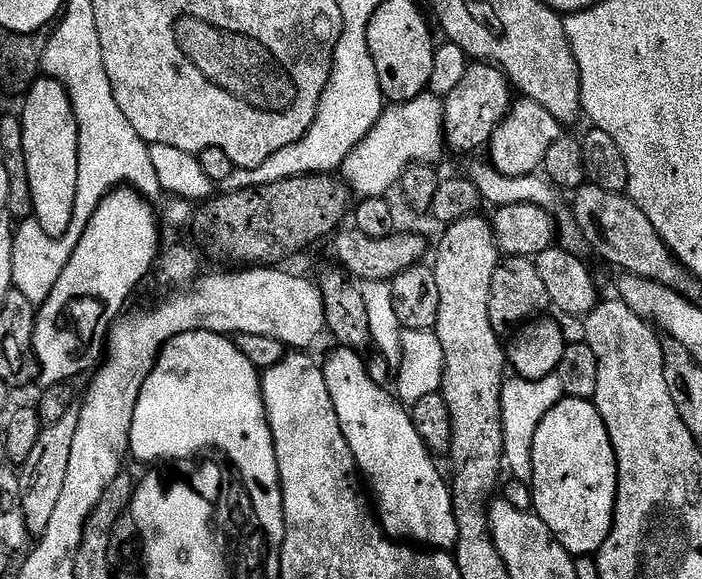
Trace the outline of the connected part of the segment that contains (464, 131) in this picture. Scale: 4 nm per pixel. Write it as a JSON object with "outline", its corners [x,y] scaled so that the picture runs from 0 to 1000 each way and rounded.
{"outline":[[[688,107],[668,109],[664,128],[641,162],[631,168],[632,176],[632,226],[635,230],[637,247],[650,263],[678,263],[684,254],[699,250],[701,233],[707,219],[724,202],[732,178],[732,154],[724,143],[722,131],[714,117],[704,111],[692,111]]]}

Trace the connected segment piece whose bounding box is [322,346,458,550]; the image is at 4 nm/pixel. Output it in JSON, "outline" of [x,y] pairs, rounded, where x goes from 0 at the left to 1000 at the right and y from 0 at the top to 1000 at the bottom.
{"outline":[[[483,598],[474,603],[467,623],[460,623],[459,629],[464,674],[470,674],[487,750],[493,750],[493,763],[504,784],[507,807],[538,872],[538,903],[546,912],[547,924],[570,936],[591,936],[615,950],[648,948],[652,902],[650,876],[644,870],[644,845],[640,831],[632,831],[631,819],[621,810],[623,796],[617,782],[601,763],[595,743],[590,743],[583,706],[557,675],[553,679],[554,672],[548,665],[533,660],[526,630],[513,617],[517,613],[509,603]]]}

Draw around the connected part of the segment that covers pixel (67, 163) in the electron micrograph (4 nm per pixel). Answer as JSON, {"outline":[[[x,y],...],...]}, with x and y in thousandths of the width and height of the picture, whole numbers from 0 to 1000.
{"outline":[[[53,135],[37,161],[31,192],[31,245],[37,259],[37,294],[43,307],[46,373],[71,411],[81,415],[100,397],[105,349],[111,335],[111,211],[100,162],[73,135]]]}

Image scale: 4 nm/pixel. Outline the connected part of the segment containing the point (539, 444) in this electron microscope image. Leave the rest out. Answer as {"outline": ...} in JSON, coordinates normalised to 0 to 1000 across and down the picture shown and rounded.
{"outline":[[[805,682],[766,729],[758,772],[758,883],[816,962],[855,952],[877,886],[880,805],[863,729],[843,691]]]}

